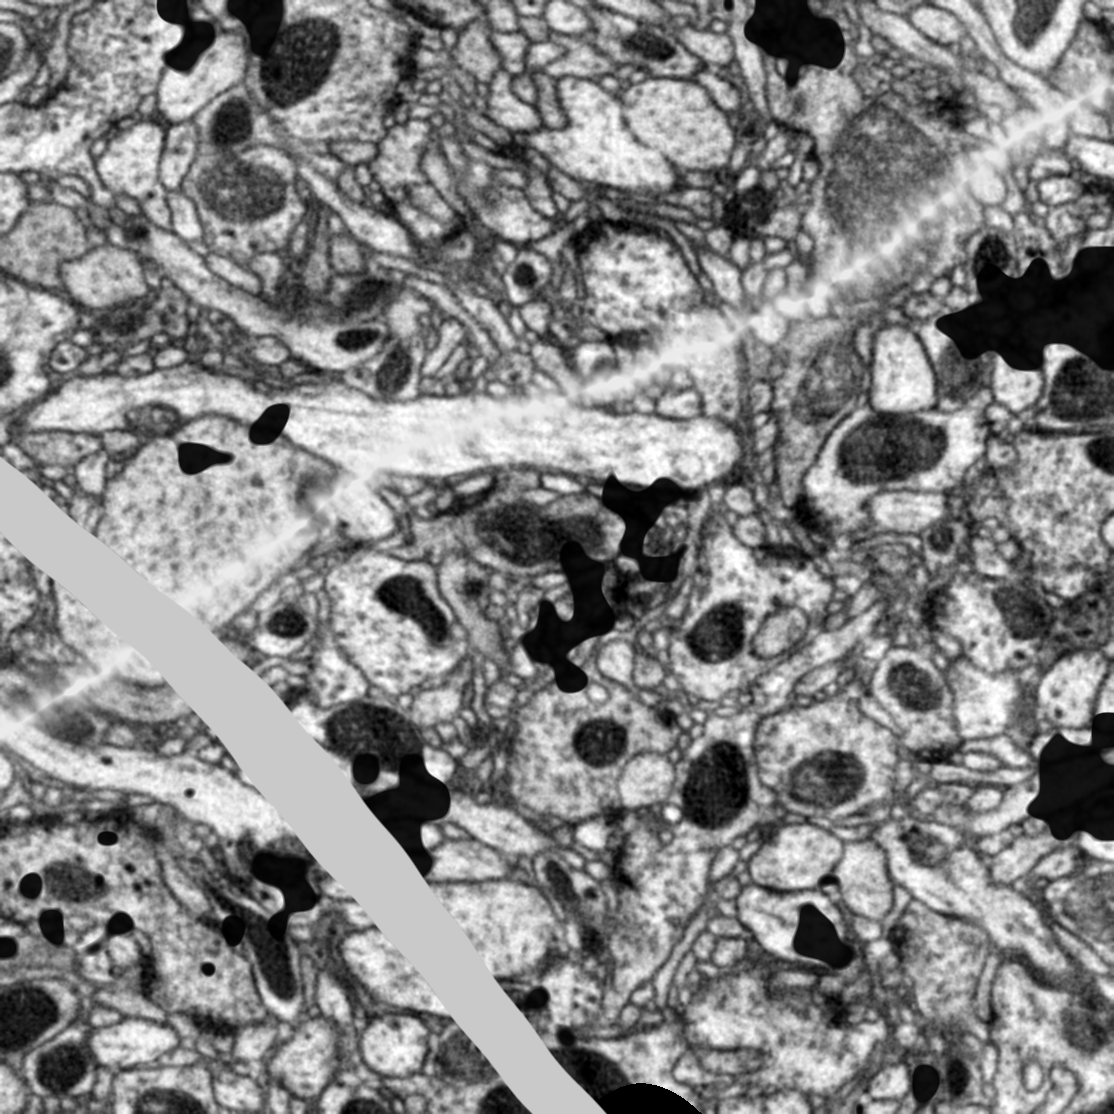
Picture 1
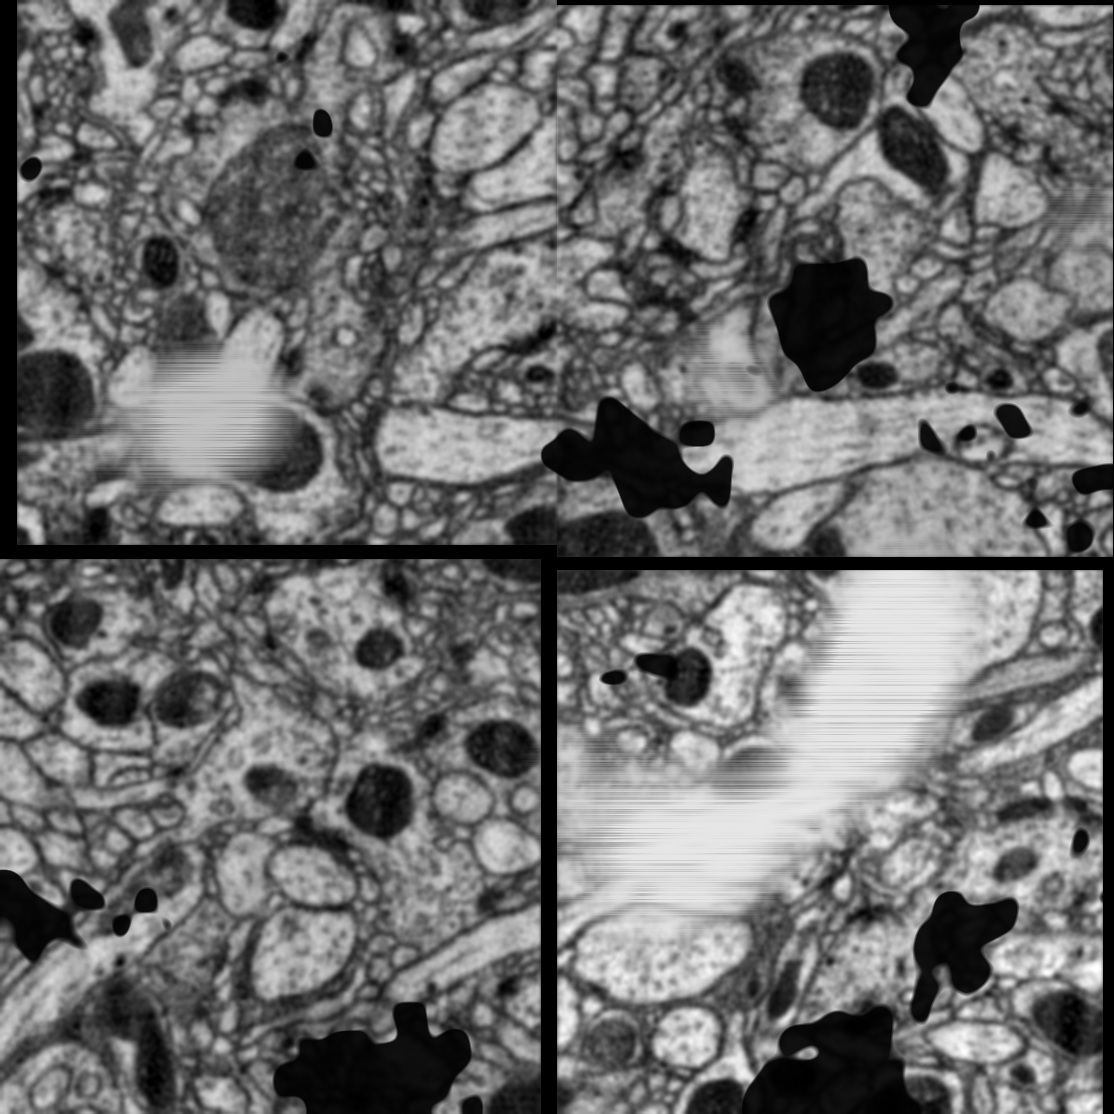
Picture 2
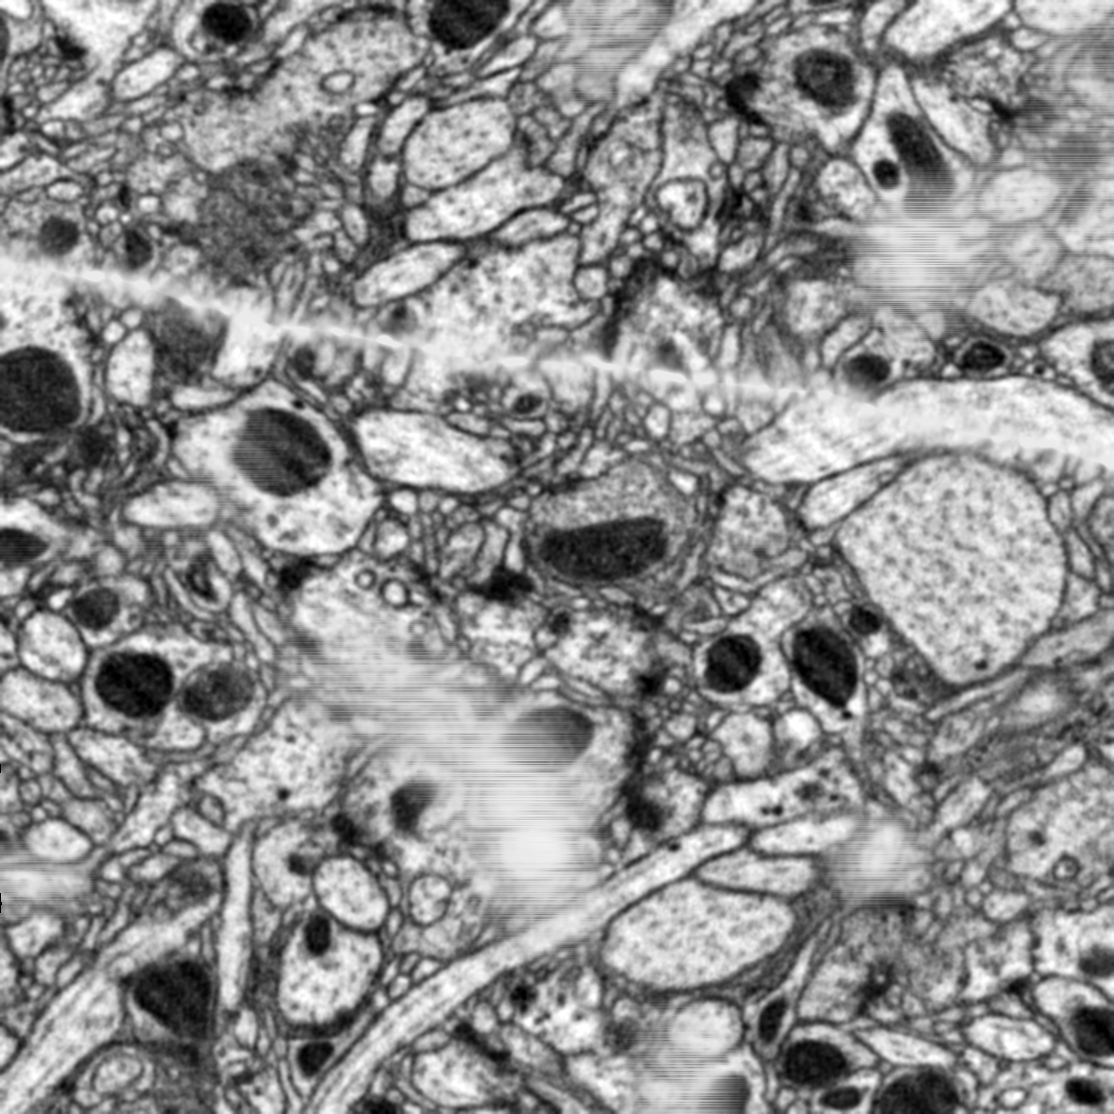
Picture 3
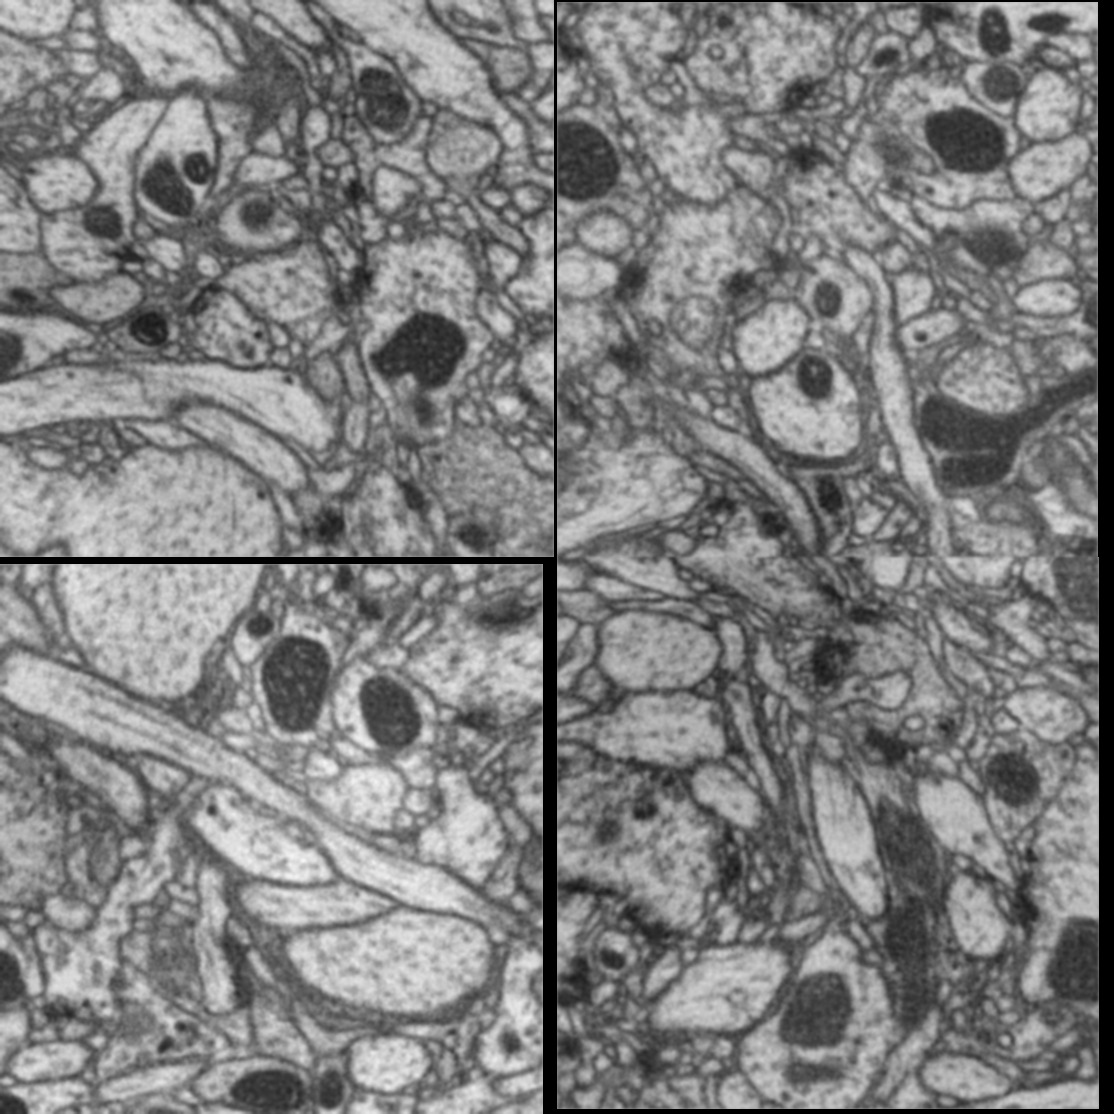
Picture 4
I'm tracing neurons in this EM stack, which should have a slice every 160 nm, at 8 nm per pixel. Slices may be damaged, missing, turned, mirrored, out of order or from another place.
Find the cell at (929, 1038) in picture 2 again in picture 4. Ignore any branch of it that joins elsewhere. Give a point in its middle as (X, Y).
(54, 1061)

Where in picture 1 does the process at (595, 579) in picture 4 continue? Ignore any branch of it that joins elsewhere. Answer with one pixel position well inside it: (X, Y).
(561, 16)

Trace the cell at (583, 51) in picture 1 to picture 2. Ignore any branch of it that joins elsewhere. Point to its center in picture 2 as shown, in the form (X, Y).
(536, 65)

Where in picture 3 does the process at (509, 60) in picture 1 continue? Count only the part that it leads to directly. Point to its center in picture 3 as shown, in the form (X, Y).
(560, 80)

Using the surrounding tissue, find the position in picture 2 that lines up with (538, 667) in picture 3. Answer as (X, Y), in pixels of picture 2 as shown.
(487, 674)

